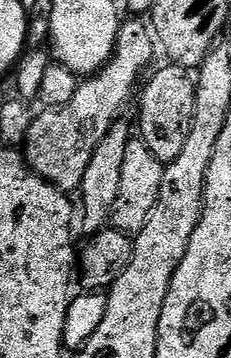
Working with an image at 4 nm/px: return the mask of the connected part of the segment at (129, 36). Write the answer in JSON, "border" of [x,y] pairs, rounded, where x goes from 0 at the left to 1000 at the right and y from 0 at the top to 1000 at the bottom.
{"border":[[[610,50],[545,53],[506,98],[489,159],[429,207],[355,221],[307,285],[264,302],[195,302],[147,321],[143,349],[100,405],[100,433],[130,469],[268,536],[329,539],[411,419],[446,385],[463,385],[481,352],[528,332],[537,313],[524,310],[554,296],[571,268],[580,277],[602,226],[649,198],[662,134],[671,101],[649,70]]]}

